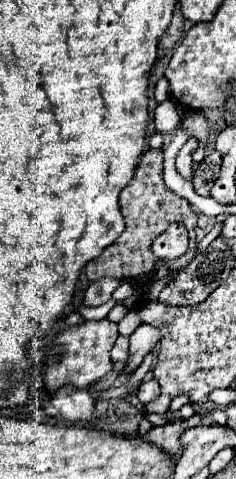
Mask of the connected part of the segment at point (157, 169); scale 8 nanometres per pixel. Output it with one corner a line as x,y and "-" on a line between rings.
147,150
135,170
133,180
123,188
121,196
119,196
119,204
121,204
121,214
125,218
125,230
123,234
109,246
103,250
103,254
97,260
91,260
85,266
85,276
95,282
99,278
105,276
115,276
115,278
123,278
123,280
131,280
131,282
145,282
139,286
139,300
135,302
133,310
141,310
143,304
149,302
147,298
147,286
153,282
155,278
155,266
163,264
159,258
155,258
155,254
151,252
151,242
155,236
159,236
171,222
175,220
191,220
191,242
189,242
189,250
197,248
197,244
193,244
195,240
195,226
197,226
197,214
193,212
191,204
177,196
175,192
171,192
165,182
163,182
163,152
161,150

